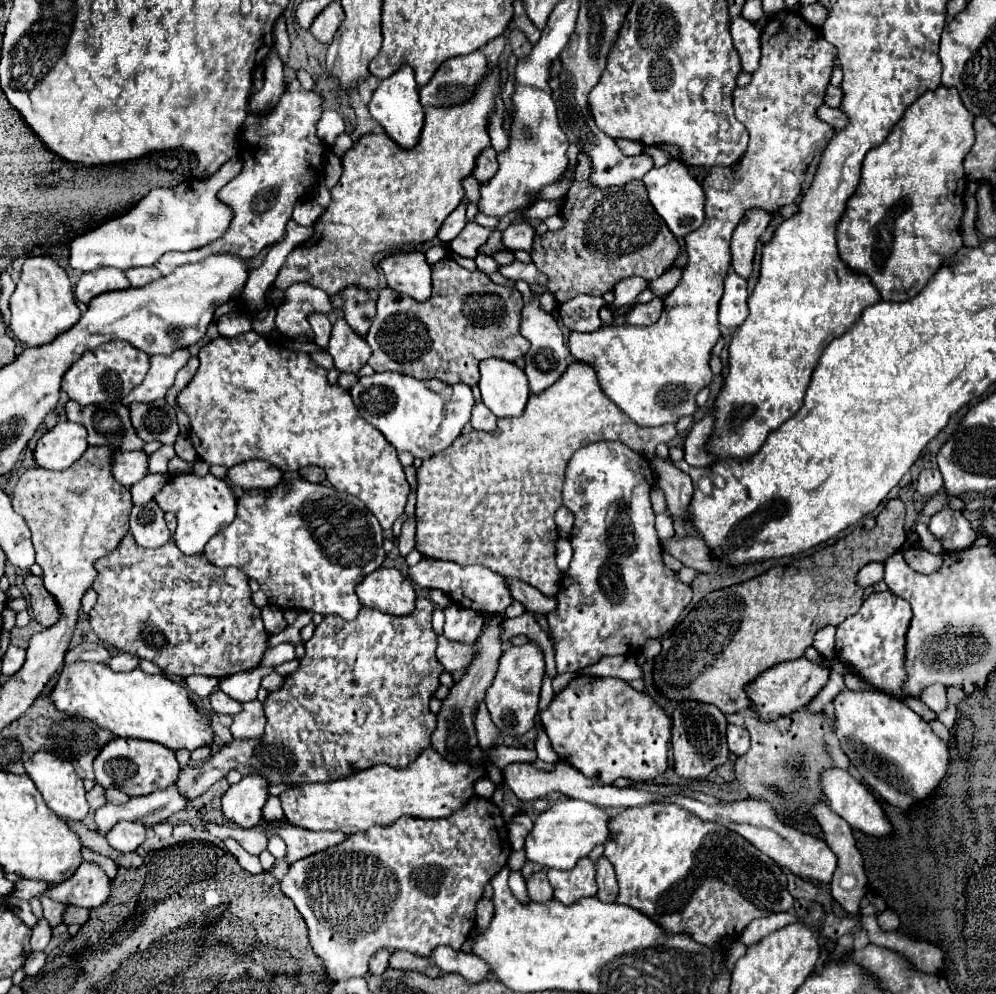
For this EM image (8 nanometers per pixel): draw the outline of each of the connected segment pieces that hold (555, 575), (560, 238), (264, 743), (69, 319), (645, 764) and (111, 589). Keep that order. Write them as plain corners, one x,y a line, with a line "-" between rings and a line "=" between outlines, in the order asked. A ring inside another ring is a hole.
573,362
567,370
565,376
561,376
561,380
557,380
557,384
549,386
547,390
539,392
539,394
531,394
529,404
523,412
523,416
519,418
499,418
497,420
497,430
495,432
469,432
469,434
461,434
445,452
439,452
427,460
423,460
421,468
417,470
417,504
415,504
415,520
417,520
417,536
415,536
415,548
423,558
431,558
431,560
445,560
445,562
455,562
459,566
467,566
467,564
481,564
487,566
493,572
501,572
501,576
513,576
519,578
527,584
531,584
533,588
537,588
541,594
545,596
555,596
561,588
561,576
563,572
555,566
555,540
559,538
557,534
557,526
554,516
557,508
561,507
561,490
563,490
563,476
565,476
565,468
567,462
571,460
573,452
599,442
599,440
621,440
621,444
629,446
633,452
643,454
645,458
653,460
655,458
655,446
661,442
671,442
677,436
677,428
675,424
665,424
661,428
637,428
637,424
633,424
599,388
597,382
597,374
593,372
593,368
585,362
=
579,154
575,182
565,196
561,214
565,216
565,228
557,232
547,232
541,238
535,236
535,252
531,252
533,262
549,278
547,284
531,286
531,292
533,294
549,292
559,300
559,304
579,294
601,296
613,290
617,280
631,278
631,276
657,280
661,274
665,274
673,266
673,262
679,256
679,242
669,232
661,216
657,216
657,212
649,204
647,192
641,180
633,180
633,184
625,184
625,188
593,188
593,184
589,184
589,156
=
427,598
415,600
415,610
409,616
391,616
380,612
377,609
363,606
357,614
355,620
347,622
337,614
329,614
323,618
323,622
315,628
313,638
305,644
305,658
301,660
301,666
297,672
289,674
283,682
283,688
277,692
271,692
269,698
265,700
265,716
267,716
267,726
265,726
265,734
257,740
233,740
229,744
225,744
217,754
213,754
209,760
197,764
197,766
185,766
181,768
179,780
177,780
177,788
181,792
181,796
189,802
195,800
197,796
201,796
203,792
207,792
217,780
221,780
223,776
227,776
229,770
239,770
243,776
247,774
261,774
265,776
271,784
309,784
309,782
325,782
325,780
333,780
337,776
349,776
353,772
365,770
369,766
375,764
389,764
393,768
405,768
407,764
411,764
425,748
431,746
431,734
435,732
435,714
431,714
429,710
429,700
433,698
433,692
439,686
437,676
443,672
441,664
437,664
435,658
435,648
437,648
437,636
431,628
431,614
433,614
433,602
=
29,256
23,264
19,284
11,296
11,332
27,346
43,346
57,334
75,326
81,312
73,298
73,286
67,272
53,256
=
577,676
569,682
569,686
563,692
559,692
553,698
549,708
543,710
541,716
543,728
559,758
575,766
589,778
599,778
605,784
613,784
617,778
627,778
637,784
655,780
669,768
671,718
653,698
649,698
643,692
637,692
631,684
627,684
621,678
=
127,534
121,544
117,546
117,550
113,550
109,556
105,556
103,560
97,562
97,580
93,582
93,590
97,592
97,604
95,608
91,610
89,614
89,620
91,620
91,626
93,626
93,632
97,634
97,638
109,646
109,648
115,648
119,652
129,652
129,654
135,654
139,658
145,658
153,664
157,664
159,668
163,668
167,674
173,674
173,676
181,676
181,678
187,678
191,674
203,674
203,676
213,676
213,678
225,678
225,676
231,676
231,674
237,674
237,672
243,672
243,670
251,670
251,668
257,668
257,664
261,662
261,656
263,652
267,650
267,638
269,634
265,632
263,628
263,622
261,622
261,610
255,608
251,604
251,590
249,590
249,578
237,570
237,568
227,568
227,570
221,570
221,568
213,568
213,564
209,564
205,560
205,556
181,556
179,548
173,544
173,540
169,540
169,544
161,546
161,548
155,548
155,550
145,550
141,546
135,544
135,540

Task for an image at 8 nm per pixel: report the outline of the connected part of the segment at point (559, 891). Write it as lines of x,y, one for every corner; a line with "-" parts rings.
589,858
579,860
573,870
549,870
547,878
553,886
553,896
563,904
597,896
597,872

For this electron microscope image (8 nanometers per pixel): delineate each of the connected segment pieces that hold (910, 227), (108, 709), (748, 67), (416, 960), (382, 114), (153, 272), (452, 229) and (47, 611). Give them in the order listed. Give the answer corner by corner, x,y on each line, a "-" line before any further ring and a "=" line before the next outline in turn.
939,86
919,96
905,112
903,120
893,126
887,140
869,150
863,166
861,180
855,194
847,202
847,212
837,226
837,244
841,258
849,268
865,272
873,286
881,292
883,300
905,302
915,298
937,272
937,268
963,246
959,234
959,222
965,210
965,186
963,158
975,142
973,116
963,106
955,88
=
65,664
59,672
55,688
49,692
49,698
59,712
91,720
99,728
105,728
119,738
151,740
171,750
195,750
203,744
213,742
209,720
195,708
187,690
167,676
153,676
139,668
133,672
115,674
107,664
=
737,16
731,22
731,36
741,56
743,70
755,74
755,70
759,70
759,58
761,58
761,34
753,30
753,24
749,20
=
397,950
393,954
393,960
391,960
391,968
399,968
399,970
415,970
415,972
421,972
425,974
429,970
431,962
429,958
423,958
423,956
417,956
417,954
409,954
405,950
=
401,66
395,74
381,80
369,102
369,112
399,146
411,148
419,142
419,134
423,128
423,106
419,104
419,88
411,66
=
131,268
125,272
125,276
129,278
131,286
145,286
145,284
157,280
159,272
157,272
157,268
=
461,202
461,204
445,218
445,222
443,222
443,226
441,226
439,234
437,234
443,242
451,242
455,236
459,236
459,234
463,232
463,228
465,228
465,224
467,224
467,220
465,220
465,208
467,208
467,202
=
27,576
25,578
25,588
31,594
31,608
33,608
33,616
35,620
43,626
49,628
57,622
59,616
59,608
53,600
53,596
49,596
49,592
43,586
43,580
37,576

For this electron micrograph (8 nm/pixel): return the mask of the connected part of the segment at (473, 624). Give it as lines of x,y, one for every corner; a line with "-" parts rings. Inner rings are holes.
451,604
445,608
445,638
461,644
473,644
481,634
485,616
471,610
461,610

